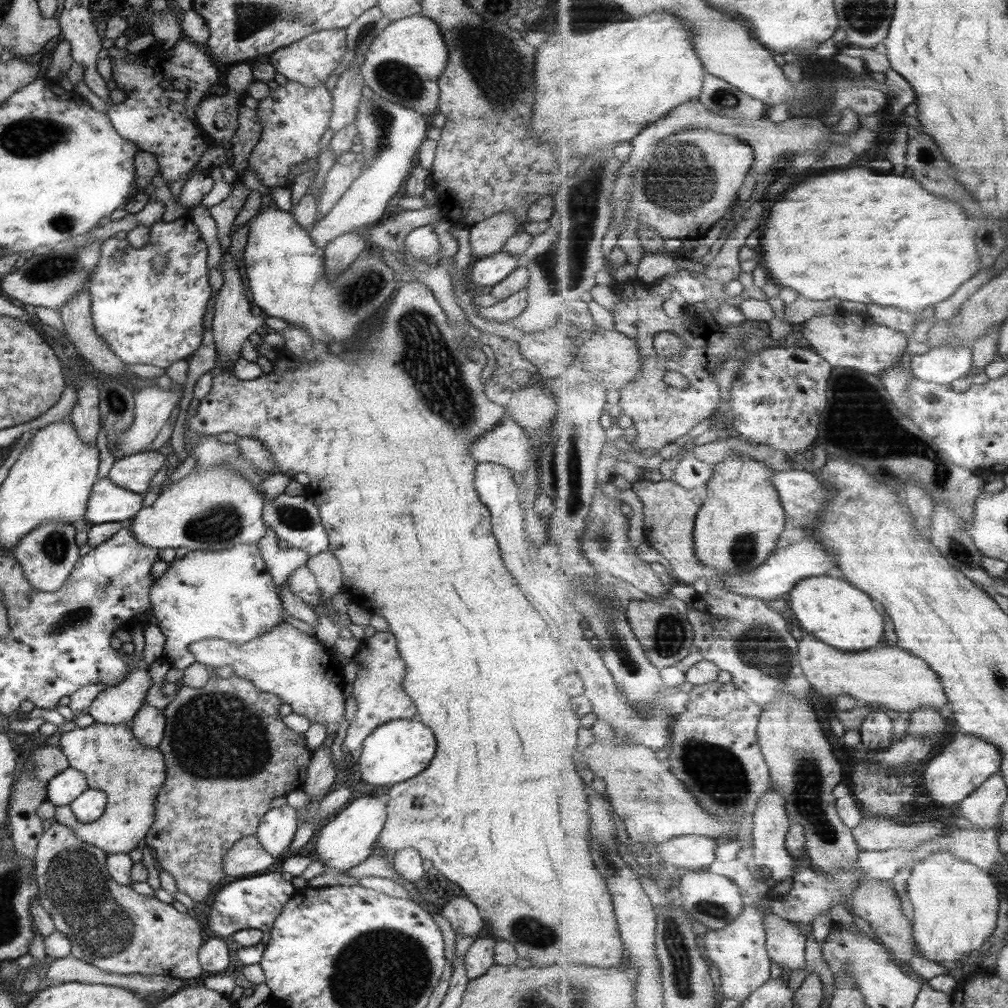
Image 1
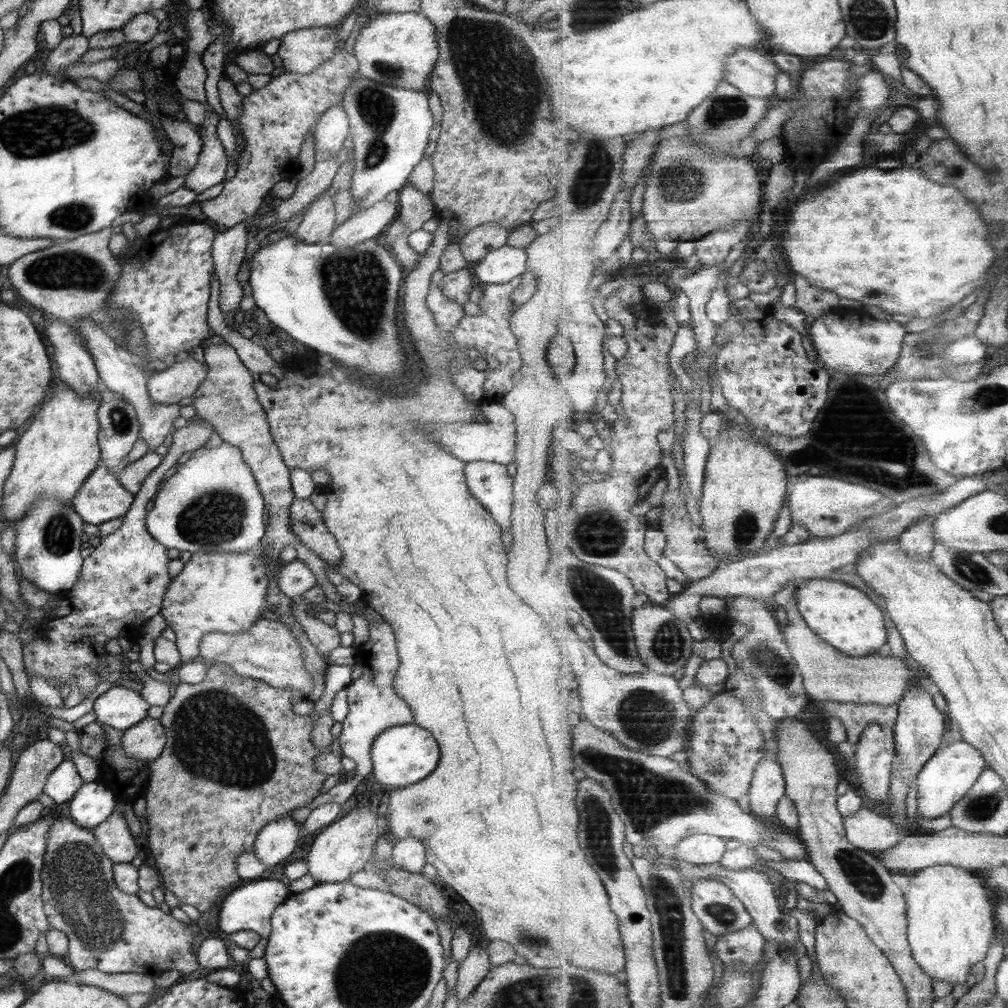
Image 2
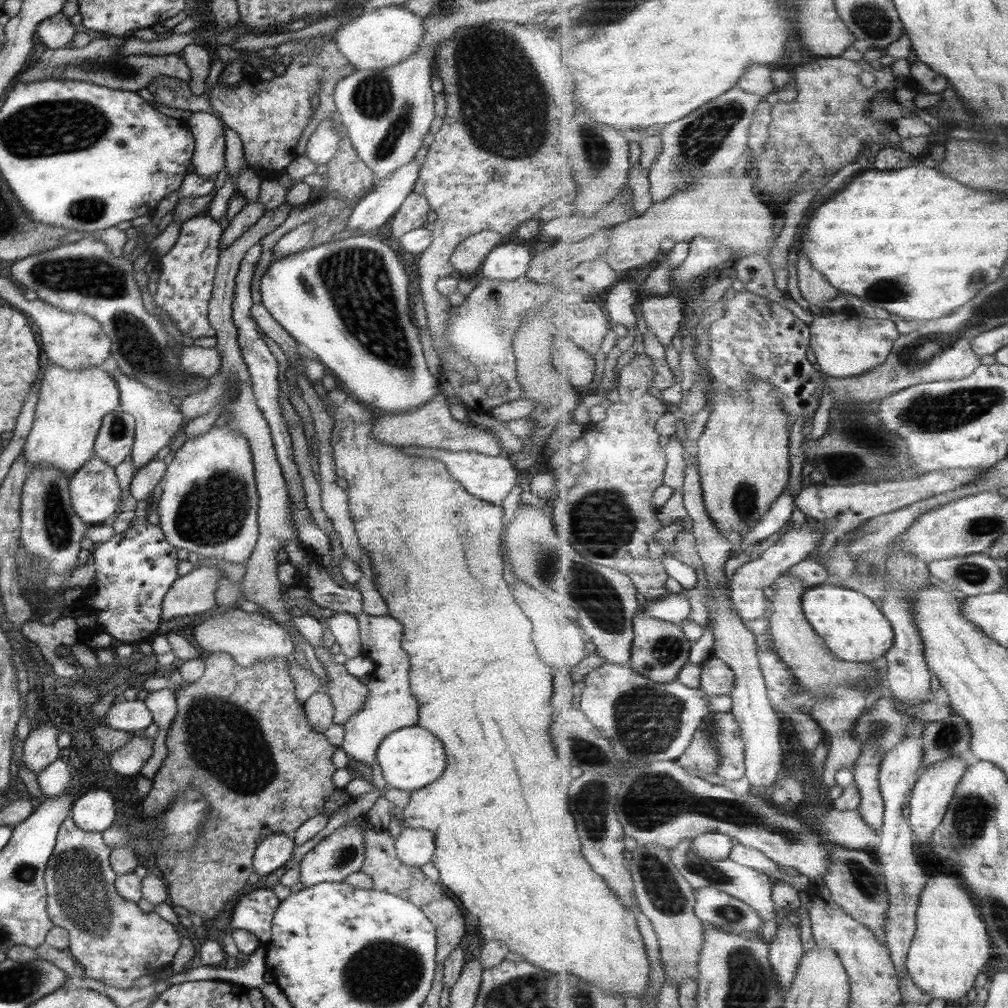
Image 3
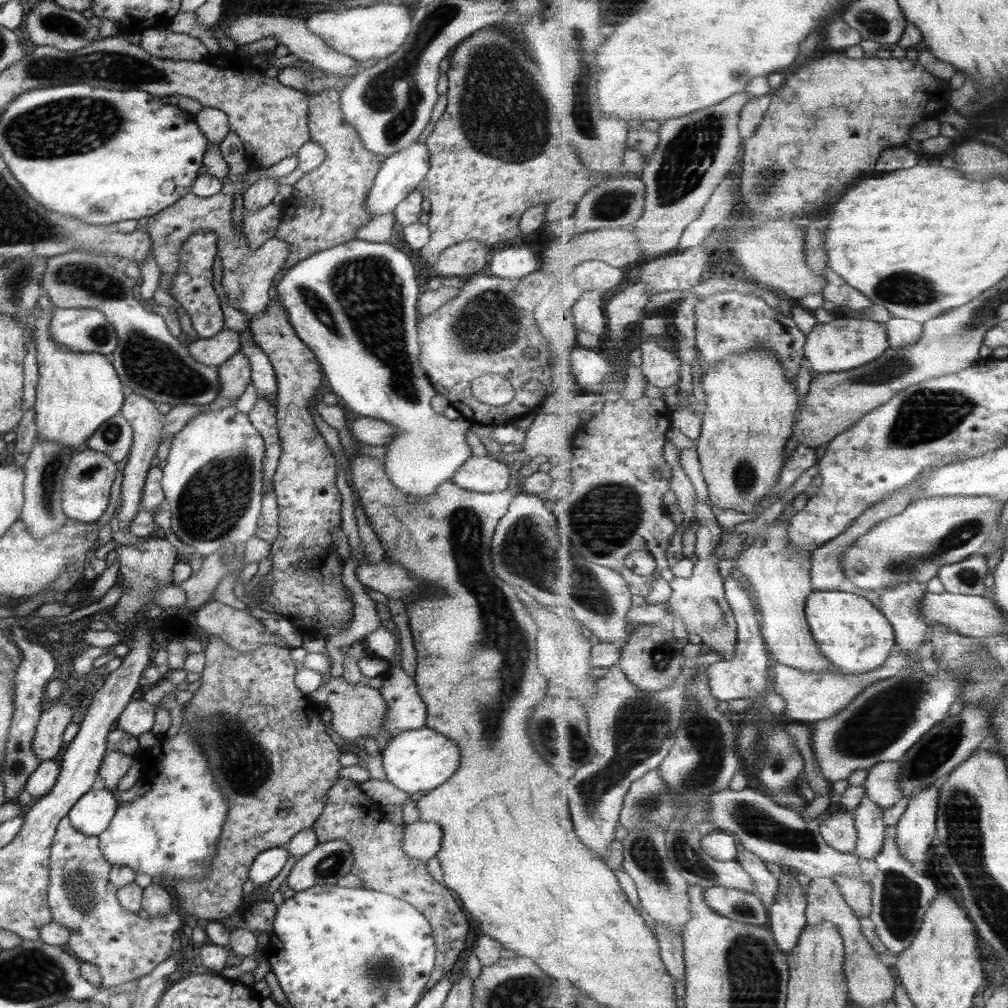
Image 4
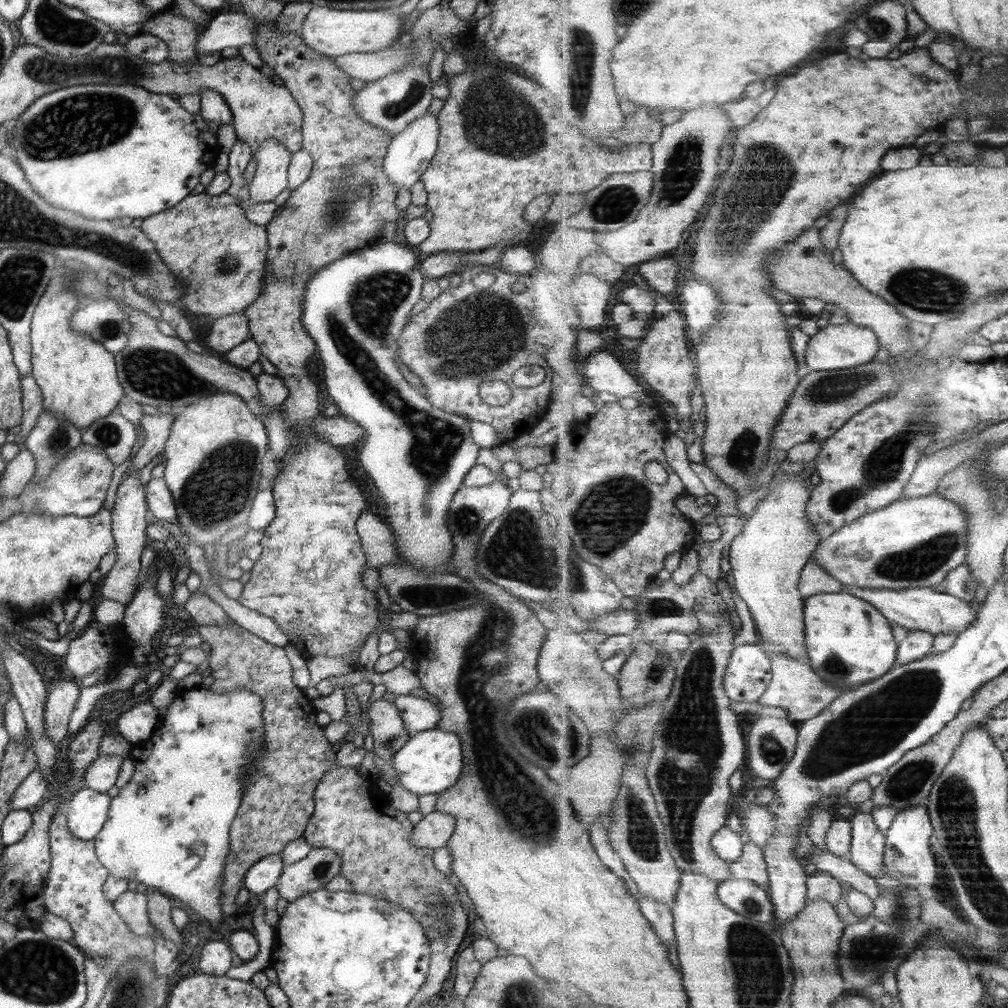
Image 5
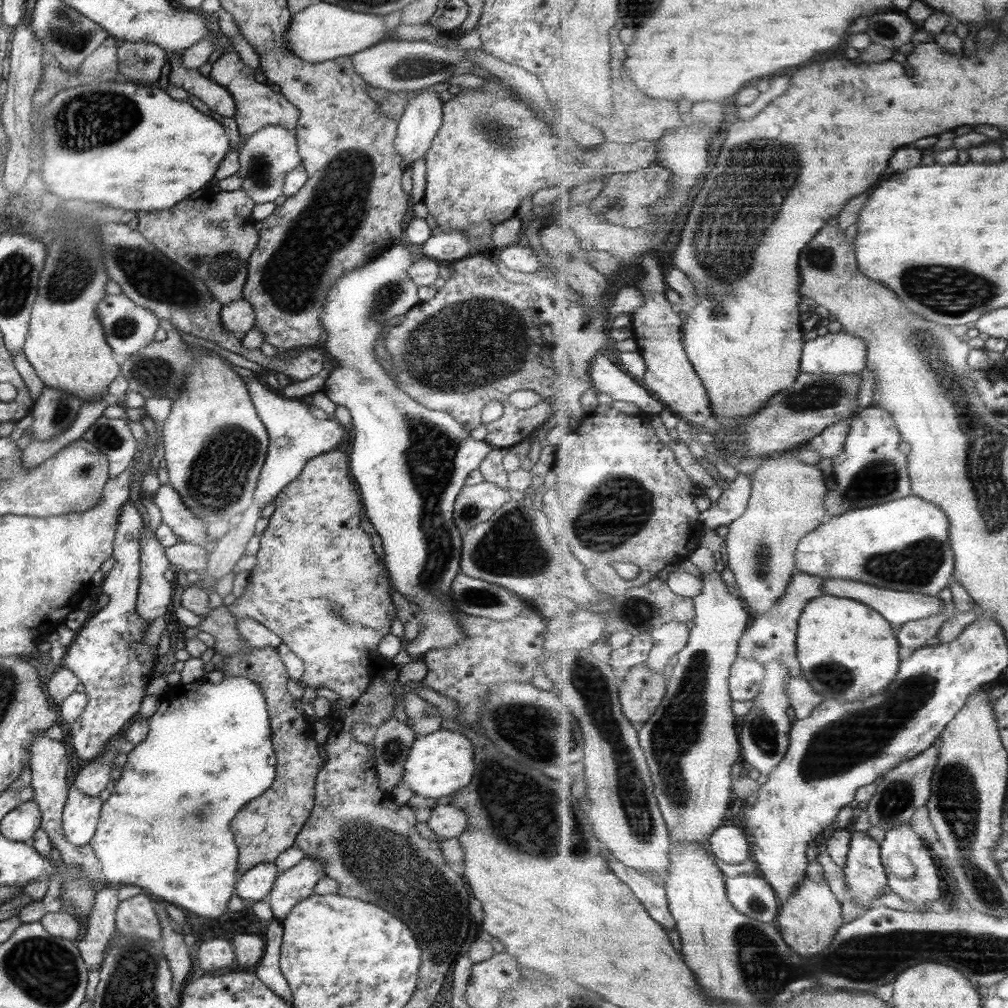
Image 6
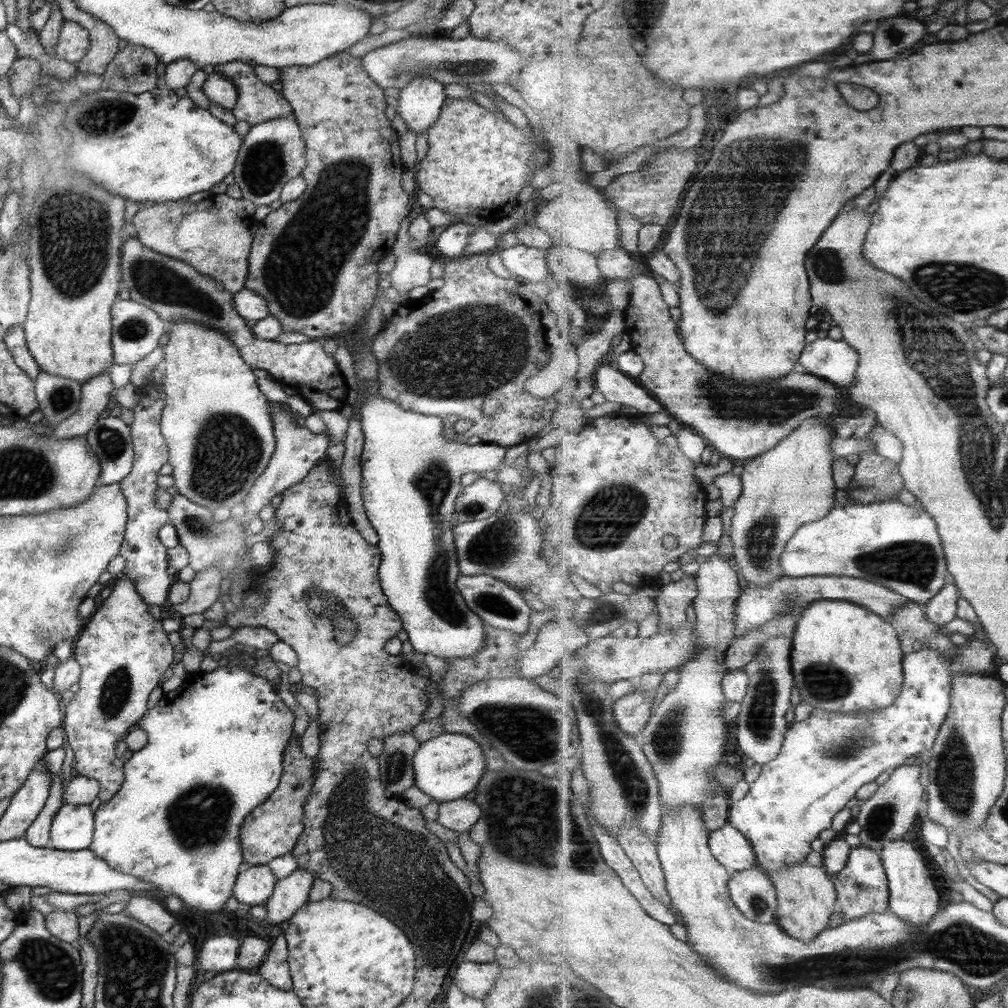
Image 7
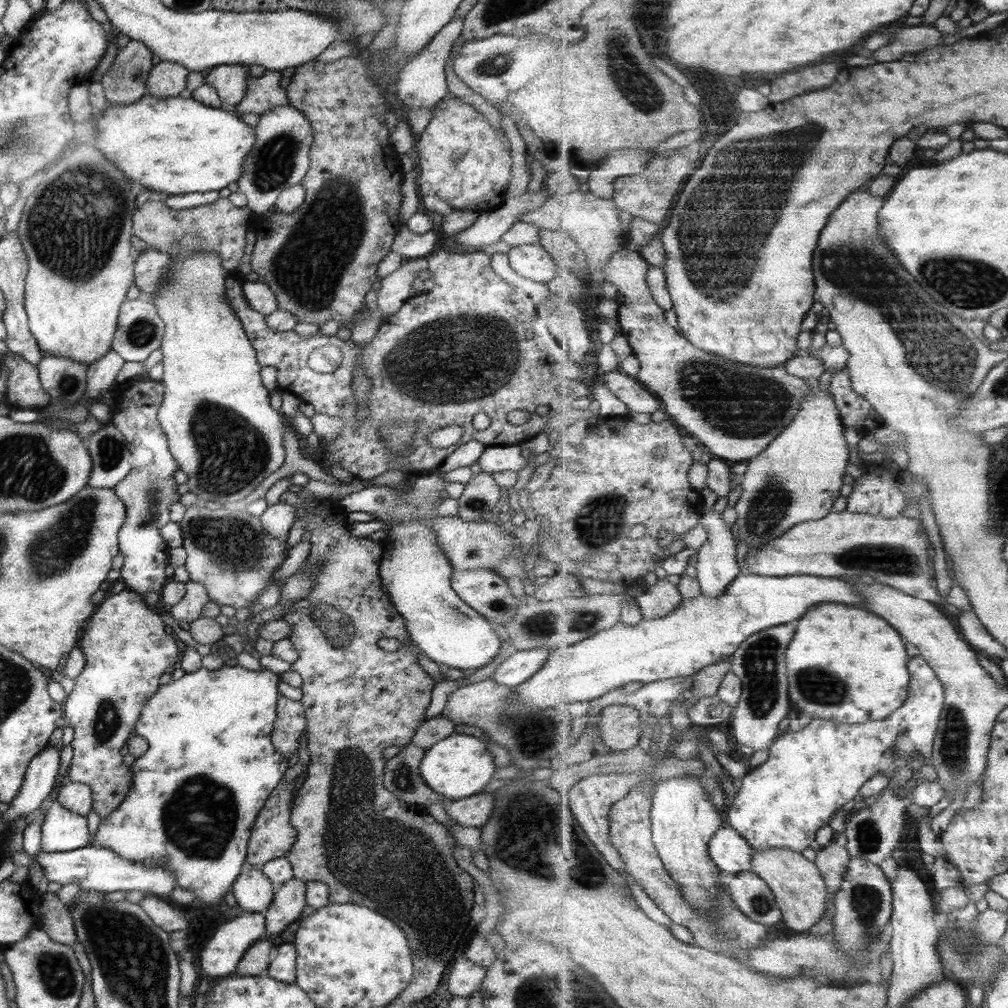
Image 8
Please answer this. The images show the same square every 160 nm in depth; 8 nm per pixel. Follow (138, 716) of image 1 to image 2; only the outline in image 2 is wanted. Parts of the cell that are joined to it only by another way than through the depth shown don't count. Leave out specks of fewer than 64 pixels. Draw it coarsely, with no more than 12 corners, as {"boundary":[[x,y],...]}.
{"boundary":[[143,720],[122,731],[128,757],[150,762],[166,736],[159,720]]}

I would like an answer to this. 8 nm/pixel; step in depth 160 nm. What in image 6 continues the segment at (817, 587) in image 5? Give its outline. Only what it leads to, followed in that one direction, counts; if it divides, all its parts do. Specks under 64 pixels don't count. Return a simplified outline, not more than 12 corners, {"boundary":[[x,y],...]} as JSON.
{"boundary":[[795,572],[767,614],[753,616],[738,656],[782,660],[803,675],[796,643],[824,578]]}

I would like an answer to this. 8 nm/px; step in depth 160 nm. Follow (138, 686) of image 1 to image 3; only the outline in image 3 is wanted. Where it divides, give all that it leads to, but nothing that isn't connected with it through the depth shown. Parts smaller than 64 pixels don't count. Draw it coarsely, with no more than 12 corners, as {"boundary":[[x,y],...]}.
{"boundary":[[119,698],[104,714],[113,730],[141,732],[152,723],[142,700]]}

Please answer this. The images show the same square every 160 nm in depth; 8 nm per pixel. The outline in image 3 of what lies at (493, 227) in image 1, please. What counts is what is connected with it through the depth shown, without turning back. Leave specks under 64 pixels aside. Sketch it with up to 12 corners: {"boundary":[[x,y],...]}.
{"boundary":[[492,230],[469,235],[453,250],[449,262],[457,272],[479,270],[499,244]]}

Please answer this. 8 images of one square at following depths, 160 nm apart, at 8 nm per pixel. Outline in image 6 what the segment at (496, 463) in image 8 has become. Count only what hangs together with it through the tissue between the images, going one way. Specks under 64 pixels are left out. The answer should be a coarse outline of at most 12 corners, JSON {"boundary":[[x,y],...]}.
{"boundary":[[401,242],[318,316],[347,455],[412,657],[464,637],[452,510],[493,450],[398,389],[373,346],[420,302]]}

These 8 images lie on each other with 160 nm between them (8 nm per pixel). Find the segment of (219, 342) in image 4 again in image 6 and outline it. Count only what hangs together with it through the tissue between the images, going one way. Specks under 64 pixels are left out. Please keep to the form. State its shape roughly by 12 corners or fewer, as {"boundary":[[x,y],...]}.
{"boundary":[[243,299],[222,305],[221,326],[237,339],[252,329],[252,306]]}

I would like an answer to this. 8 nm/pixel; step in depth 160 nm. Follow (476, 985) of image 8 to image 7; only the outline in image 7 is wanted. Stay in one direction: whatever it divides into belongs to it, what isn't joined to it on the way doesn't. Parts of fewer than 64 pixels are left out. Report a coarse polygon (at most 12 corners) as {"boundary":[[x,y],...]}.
{"boundary":[[466,961],[452,982],[463,994],[482,1001],[501,968]]}

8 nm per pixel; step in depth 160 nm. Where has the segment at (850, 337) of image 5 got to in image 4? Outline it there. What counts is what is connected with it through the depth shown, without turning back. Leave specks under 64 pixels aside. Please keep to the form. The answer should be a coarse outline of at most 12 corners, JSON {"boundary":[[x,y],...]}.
{"boundary":[[864,316],[817,322],[804,348],[820,374],[865,366],[891,347]]}

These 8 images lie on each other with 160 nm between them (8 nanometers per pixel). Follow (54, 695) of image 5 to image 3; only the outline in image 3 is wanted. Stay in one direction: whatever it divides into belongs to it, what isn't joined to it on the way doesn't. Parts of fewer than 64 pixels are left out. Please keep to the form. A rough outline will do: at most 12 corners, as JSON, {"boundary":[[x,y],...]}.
{"boundary":[[58,728],[30,729],[21,762],[36,777],[59,758]]}

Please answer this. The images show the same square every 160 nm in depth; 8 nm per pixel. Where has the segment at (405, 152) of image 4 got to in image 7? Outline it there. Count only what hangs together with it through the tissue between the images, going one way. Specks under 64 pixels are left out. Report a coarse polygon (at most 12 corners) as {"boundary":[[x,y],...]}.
{"boundary":[[429,75],[394,93],[406,131],[426,132],[447,97]]}

